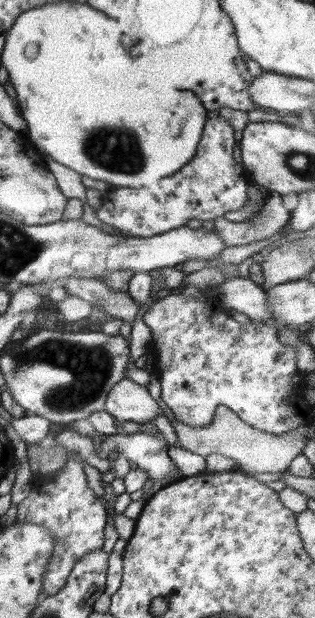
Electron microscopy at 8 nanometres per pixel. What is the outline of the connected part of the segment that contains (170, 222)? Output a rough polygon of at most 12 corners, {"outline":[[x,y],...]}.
{"outline":[[206,119],[193,159],[159,183],[109,186],[96,210],[151,237],[247,203],[234,131]]}

